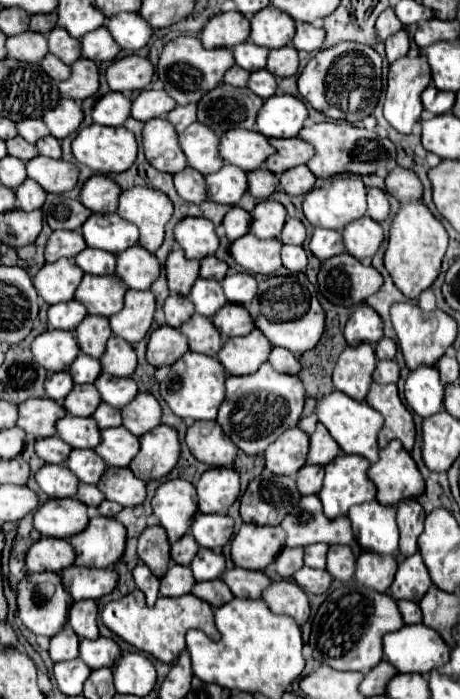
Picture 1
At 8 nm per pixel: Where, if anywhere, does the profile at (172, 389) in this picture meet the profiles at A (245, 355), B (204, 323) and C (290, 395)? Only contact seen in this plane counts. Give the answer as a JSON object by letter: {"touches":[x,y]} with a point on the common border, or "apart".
{"A":{"touches":[221,364]},"B":{"touches":[202,353]},"C":{"touches":[224,397]}}

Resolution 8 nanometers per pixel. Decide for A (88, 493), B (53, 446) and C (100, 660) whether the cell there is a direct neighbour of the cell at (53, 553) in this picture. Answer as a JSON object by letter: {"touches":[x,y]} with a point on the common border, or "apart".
{"A":"apart","B":"apart","C":"apart"}

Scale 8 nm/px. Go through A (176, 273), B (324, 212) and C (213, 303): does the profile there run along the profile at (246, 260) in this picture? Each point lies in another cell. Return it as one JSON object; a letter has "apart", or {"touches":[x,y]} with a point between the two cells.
{"A":"apart","B":"apart","C":"apart"}

